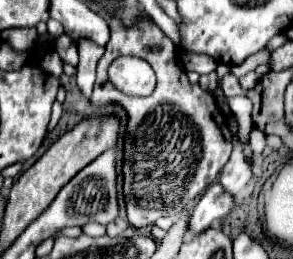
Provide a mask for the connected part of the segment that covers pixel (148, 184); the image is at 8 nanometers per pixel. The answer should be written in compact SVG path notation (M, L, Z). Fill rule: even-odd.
M109 18L111 28L111 40L107 42L105 54L97 64L97 82L95 90L89 98L93 106L121 106L127 114L127 128L123 136L123 198L127 208L127 222L131 228L145 228L155 224L161 216L175 216L185 206L189 206L207 186L211 186L221 168L227 164L233 144L229 130L225 126L225 116L221 114L215 96L201 86L193 86L187 80L187 74L177 66L177 48L175 44L159 30L153 22L137 22L131 28L123 28L117 18ZM121 54L137 54L139 58L147 60L151 68L157 74L157 88L147 98L133 98L119 92L107 78L107 68L111 60L115 60Z

